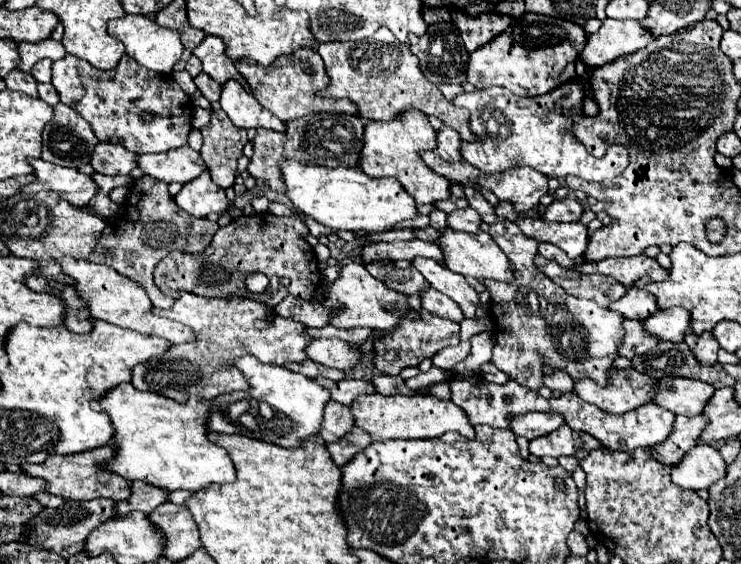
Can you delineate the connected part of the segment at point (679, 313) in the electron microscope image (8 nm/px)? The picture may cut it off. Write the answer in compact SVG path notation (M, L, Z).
M673 307L673 309L657 311L657 315L651 315L643 323L659 339L677 343L677 341L683 341L683 335L685 335L685 331L691 325L691 315L683 307Z

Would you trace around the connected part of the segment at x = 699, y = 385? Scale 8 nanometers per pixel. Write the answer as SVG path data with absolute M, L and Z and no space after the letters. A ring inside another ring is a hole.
M665 377L659 379L657 405L673 411L675 415L695 417L705 411L705 405L713 397L713 393L715 387L699 379Z

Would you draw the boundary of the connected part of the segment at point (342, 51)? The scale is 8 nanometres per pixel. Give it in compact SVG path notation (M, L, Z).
M349 41L349 43L321 43L317 47L319 55L325 61L327 73L331 77L329 89L321 95L325 97L347 97L359 105L361 117L375 121L391 121L403 115L409 107L423 111L425 115L435 115L445 125L459 131L463 141L473 141L475 135L469 129L469 111L455 107L447 101L437 85L429 83L419 67L419 59L403 43L367 43L367 41Z

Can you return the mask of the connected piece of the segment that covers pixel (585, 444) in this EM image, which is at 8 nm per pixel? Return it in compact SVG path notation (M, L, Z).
M563 425L549 435L533 439L529 445L529 451L535 457L549 455L549 457L559 459L561 455L575 455L579 449L593 449L591 441L593 441L593 437L589 433L573 431L571 427Z

